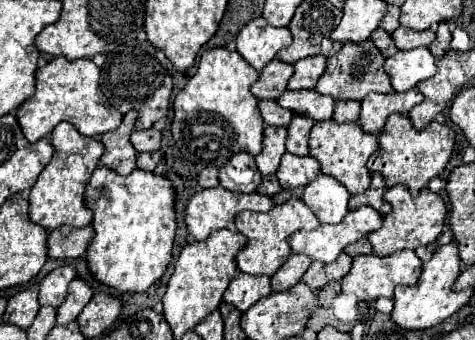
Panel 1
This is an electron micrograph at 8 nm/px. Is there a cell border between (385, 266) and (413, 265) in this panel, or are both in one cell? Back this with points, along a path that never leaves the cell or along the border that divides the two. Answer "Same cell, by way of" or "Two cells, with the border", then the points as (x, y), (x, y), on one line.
Same cell, by way of (399, 262)

